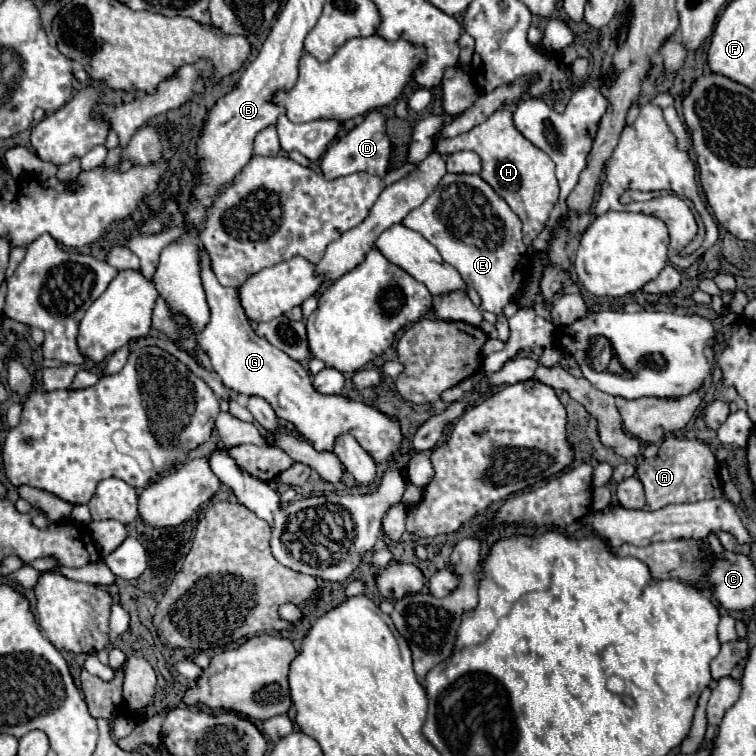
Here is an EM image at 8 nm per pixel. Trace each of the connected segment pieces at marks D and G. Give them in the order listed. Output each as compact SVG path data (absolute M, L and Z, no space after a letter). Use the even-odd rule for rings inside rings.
M374 110L364 118L364 122L360 126L350 130L346 136L338 138L326 150L326 154L322 158L322 174L328 180L348 176L348 174L354 174L354 172L368 172L368 174L384 176L384 172L388 168L388 160L390 160L390 140L386 136L384 116Z
M202 252L200 264L202 284L206 290L212 318L204 332L198 336L198 346L206 352L214 372L222 378L222 384L226 388L236 394L264 398L274 408L276 416L286 422L292 422L296 430L316 450L332 450L334 440L340 434L350 434L378 464L390 464L402 452L404 436L396 416L388 416L370 404L352 400L342 394L316 392L308 368L304 368L300 362L292 360L278 348L272 348L268 340L256 336L256 332L250 328L248 318L244 316L244 310L240 308L238 290L226 288L216 280L206 252Z

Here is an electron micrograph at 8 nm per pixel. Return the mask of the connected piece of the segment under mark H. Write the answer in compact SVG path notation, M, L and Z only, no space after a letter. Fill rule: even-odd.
M498 110L488 120L478 124L466 134L448 140L436 140L440 154L454 154L460 150L472 150L482 160L482 180L488 182L500 198L520 216L524 224L524 244L530 246L538 232L544 228L550 210L558 200L558 182L554 176L552 158L528 142L514 126L510 110Z

